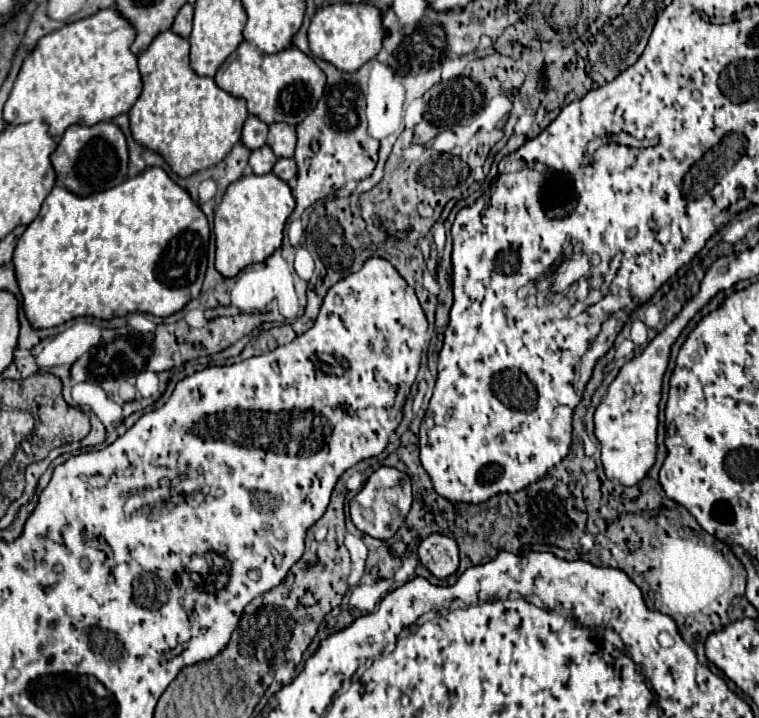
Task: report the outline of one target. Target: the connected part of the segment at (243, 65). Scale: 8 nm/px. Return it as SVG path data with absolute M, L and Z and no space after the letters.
M245 41L225 59L213 79L229 95L245 99L249 115L255 115L267 125L287 123L291 127L297 127L313 111L325 87L325 73L299 49L289 47L273 55L263 55Z

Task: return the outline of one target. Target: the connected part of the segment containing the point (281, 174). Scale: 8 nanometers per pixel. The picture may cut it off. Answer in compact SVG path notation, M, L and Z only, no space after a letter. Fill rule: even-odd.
M279 159L279 161L275 163L275 167L273 167L273 173L275 173L279 179L283 179L283 181L289 183L289 181L297 175L297 165L295 165L293 159Z

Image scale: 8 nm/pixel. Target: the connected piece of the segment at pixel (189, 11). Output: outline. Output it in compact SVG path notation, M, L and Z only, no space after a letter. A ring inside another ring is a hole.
M185 3L185 5L179 9L179 13L177 13L175 21L173 21L171 31L173 31L175 35L181 35L183 39L187 39L189 33L191 33L191 25L193 25L193 5Z

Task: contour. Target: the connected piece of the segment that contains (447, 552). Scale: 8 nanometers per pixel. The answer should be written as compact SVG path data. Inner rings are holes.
M431 533L429 537L421 539L417 553L419 561L439 579L449 577L459 567L457 543L447 535Z

